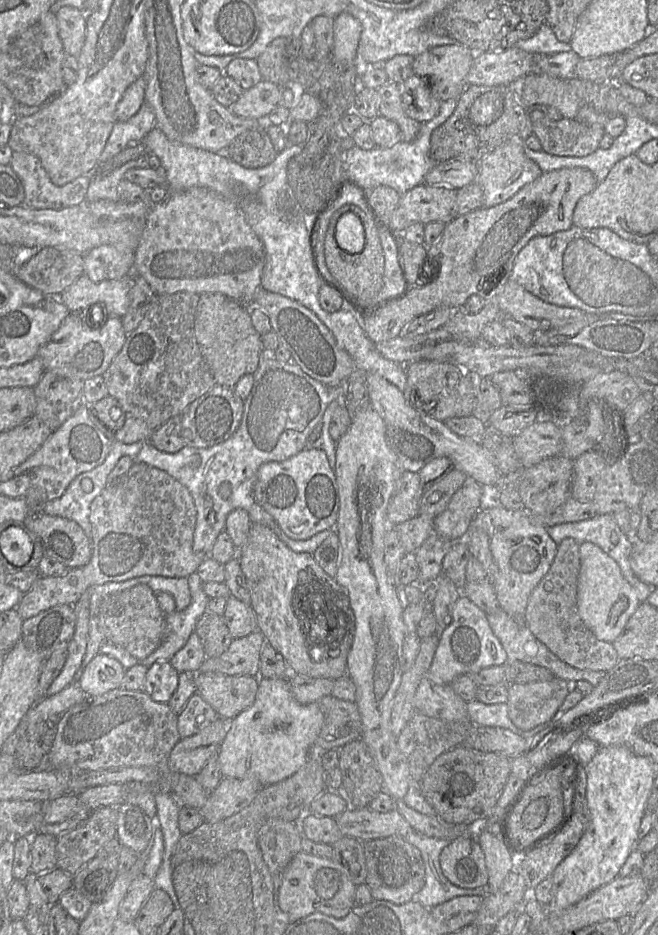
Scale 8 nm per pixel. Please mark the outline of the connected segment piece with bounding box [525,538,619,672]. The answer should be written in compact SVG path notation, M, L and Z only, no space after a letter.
M565 538L557 545L557 552L549 571L530 595L525 611L525 624L561 661L581 670L607 672L617 664L619 657L613 645L598 640L579 616L577 606L579 571L579 544L572 538Z

